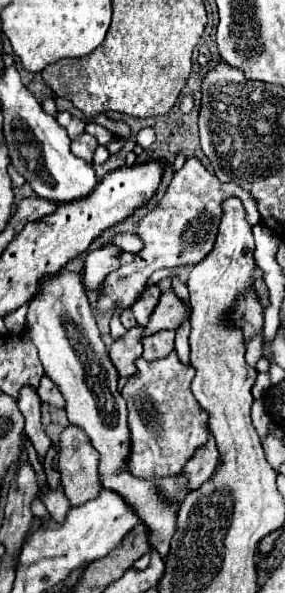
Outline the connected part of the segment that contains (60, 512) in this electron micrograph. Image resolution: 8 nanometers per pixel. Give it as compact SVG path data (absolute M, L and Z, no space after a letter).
M24 437L24 442L24 449L28 454L28 460L36 472L41 502L43 502L47 512L49 512L49 516L51 516L55 522L63 522L65 516L67 516L67 510L71 508L71 504L69 504L69 500L65 498L63 488L57 490L57 492L53 492L53 490L47 487L46 473L39 462L37 452L27 437Z

